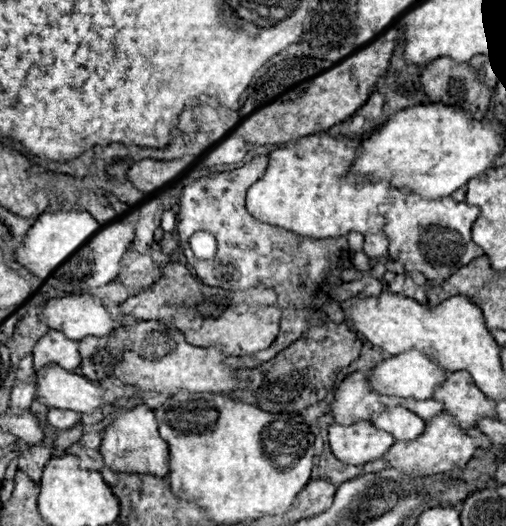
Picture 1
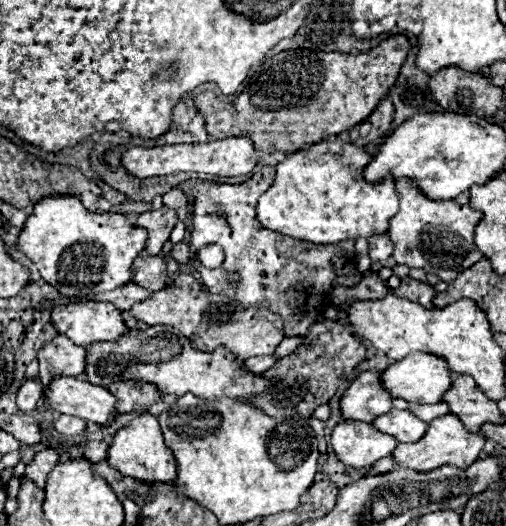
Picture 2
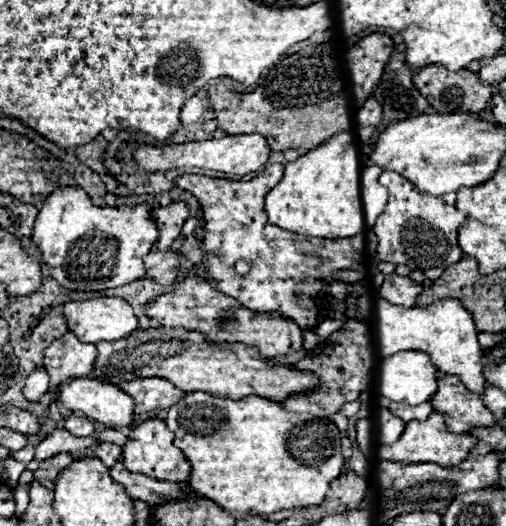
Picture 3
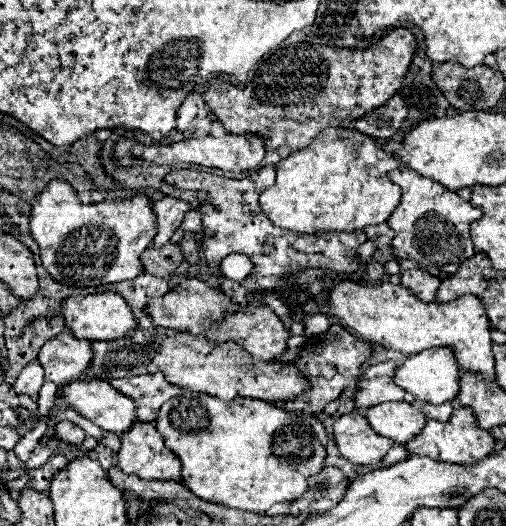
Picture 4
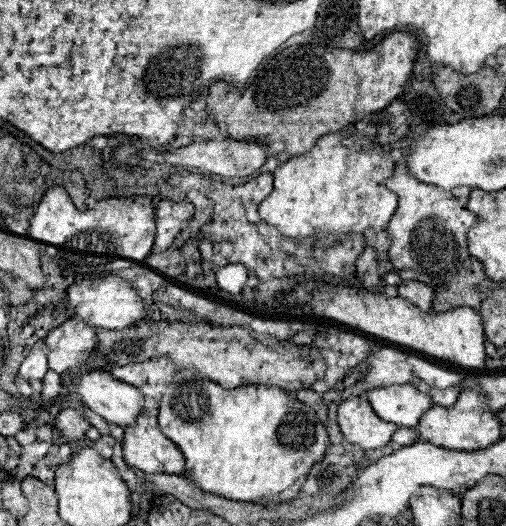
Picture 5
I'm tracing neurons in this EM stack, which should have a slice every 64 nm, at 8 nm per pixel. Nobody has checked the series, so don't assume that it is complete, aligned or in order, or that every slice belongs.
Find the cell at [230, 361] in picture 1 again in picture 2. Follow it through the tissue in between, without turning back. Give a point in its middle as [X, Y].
[259, 365]

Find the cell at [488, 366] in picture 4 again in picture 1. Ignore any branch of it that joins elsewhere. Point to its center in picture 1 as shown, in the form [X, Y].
[454, 336]

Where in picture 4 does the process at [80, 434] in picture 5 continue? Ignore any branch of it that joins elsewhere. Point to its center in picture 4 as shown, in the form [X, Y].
[73, 434]

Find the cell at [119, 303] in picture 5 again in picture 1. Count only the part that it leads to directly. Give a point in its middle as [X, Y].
[76, 317]

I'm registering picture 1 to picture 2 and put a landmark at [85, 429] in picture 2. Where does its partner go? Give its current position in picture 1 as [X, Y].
[80, 423]

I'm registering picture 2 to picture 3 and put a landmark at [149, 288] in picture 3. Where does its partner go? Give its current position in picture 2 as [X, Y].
[142, 288]

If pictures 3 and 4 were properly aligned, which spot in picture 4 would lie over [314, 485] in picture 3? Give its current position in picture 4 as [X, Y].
[293, 486]

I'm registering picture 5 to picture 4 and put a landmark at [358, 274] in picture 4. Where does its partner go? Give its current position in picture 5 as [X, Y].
[354, 287]

